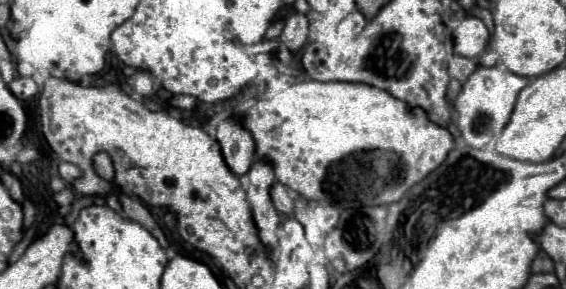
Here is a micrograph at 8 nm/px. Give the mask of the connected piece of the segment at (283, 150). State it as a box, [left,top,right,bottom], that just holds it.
[242,75,454,201]

